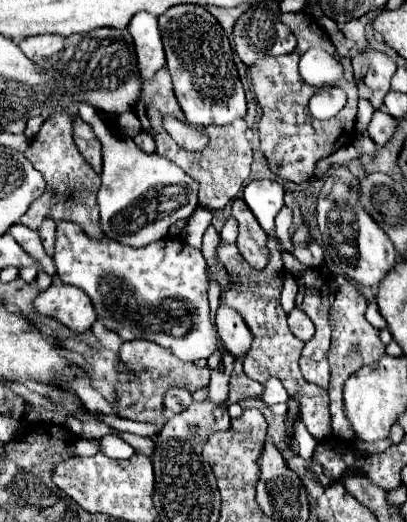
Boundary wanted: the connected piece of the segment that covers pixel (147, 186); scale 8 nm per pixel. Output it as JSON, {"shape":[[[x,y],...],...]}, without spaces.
{"shape":[[[78,105],[78,115],[92,125],[98,141],[102,143],[102,159],[104,159],[104,169],[102,169],[102,187],[98,191],[98,205],[100,205],[100,223],[102,231],[106,237],[122,241],[124,237],[130,239],[132,247],[144,247],[152,241],[164,239],[170,225],[176,223],[178,219],[188,219],[192,211],[198,207],[198,183],[190,175],[186,175],[178,165],[172,165],[170,159],[160,157],[156,153],[144,153],[130,137],[118,139],[120,135],[112,135],[108,127],[100,121],[98,113],[94,111],[92,105]]]}

